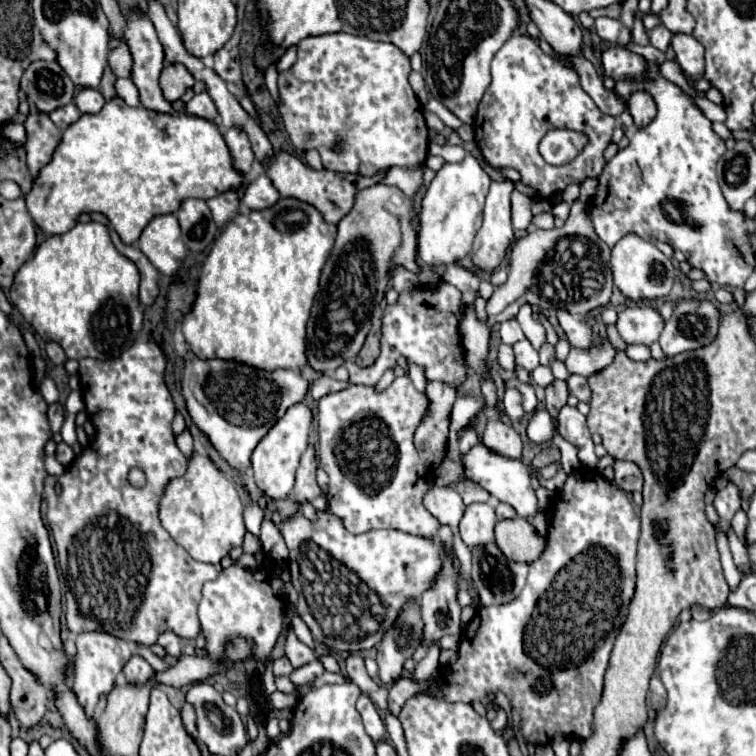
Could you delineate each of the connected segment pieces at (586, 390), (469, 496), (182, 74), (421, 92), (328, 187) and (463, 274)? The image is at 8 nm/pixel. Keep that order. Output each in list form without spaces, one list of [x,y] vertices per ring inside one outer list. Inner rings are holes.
[[[570,375],[570,379],[566,383],[568,383],[568,389],[572,395],[576,395],[584,403],[590,401],[590,387],[582,375]]]
[[[470,479],[464,481],[464,491],[466,491],[466,505],[476,503],[476,501],[488,501],[490,499],[488,491],[484,491],[478,483],[472,483]]]
[[[170,63],[162,69],[160,87],[162,87],[162,93],[164,93],[166,101],[180,99],[186,93],[186,89],[190,89],[192,85],[194,85],[194,77],[184,65]]]
[[[410,73],[410,79],[408,79],[408,81],[410,81],[410,85],[412,85],[416,97],[420,99],[420,103],[426,105],[426,101],[428,101],[428,93],[426,93],[426,87],[424,87],[424,79],[422,79],[422,75],[420,75],[420,73]]]
[[[284,151],[276,153],[270,159],[270,163],[264,167],[264,171],[272,179],[274,187],[278,189],[278,193],[282,197],[294,197],[294,199],[300,199],[304,203],[314,205],[324,215],[326,223],[338,223],[344,215],[348,215],[352,205],[354,205],[356,191],[362,191],[362,189],[382,181],[382,177],[388,173],[388,169],[384,169],[376,177],[368,179],[368,177],[360,177],[360,175],[352,175],[352,173],[336,173],[336,171],[328,171],[328,169],[316,171],[316,169],[304,165],[298,157],[284,153]],[[356,185],[358,185],[358,189],[356,189]]]
[[[454,263],[446,266],[442,279],[446,283],[452,283],[452,285],[462,293],[464,311],[474,309],[474,299],[476,299],[476,295],[478,295],[480,279],[478,279],[472,271],[466,271],[466,269],[462,269],[458,263]]]

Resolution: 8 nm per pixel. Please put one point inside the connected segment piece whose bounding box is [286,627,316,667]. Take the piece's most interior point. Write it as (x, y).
(299, 654)

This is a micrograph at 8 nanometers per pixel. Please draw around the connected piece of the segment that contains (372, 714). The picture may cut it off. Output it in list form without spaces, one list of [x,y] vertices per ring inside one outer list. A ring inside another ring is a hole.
[[[360,695],[358,701],[356,701],[356,709],[358,709],[358,713],[362,715],[366,733],[370,735],[370,739],[372,739],[374,743],[378,743],[378,741],[384,737],[386,727],[384,727],[384,721],[382,721],[380,713],[378,713],[376,707],[372,705],[370,697],[368,697],[368,695]]]

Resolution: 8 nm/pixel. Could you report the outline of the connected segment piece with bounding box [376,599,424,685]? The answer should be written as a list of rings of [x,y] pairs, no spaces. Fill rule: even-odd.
[[[416,599],[404,603],[394,625],[384,633],[384,639],[376,645],[376,663],[380,667],[382,683],[390,685],[402,675],[402,665],[416,647],[424,641],[424,623],[420,619],[420,605]]]

